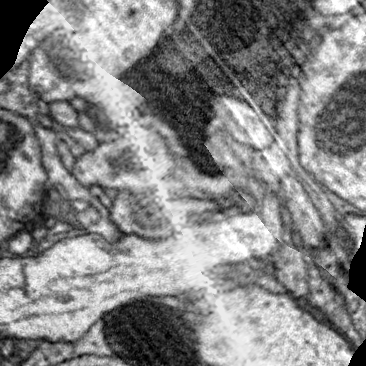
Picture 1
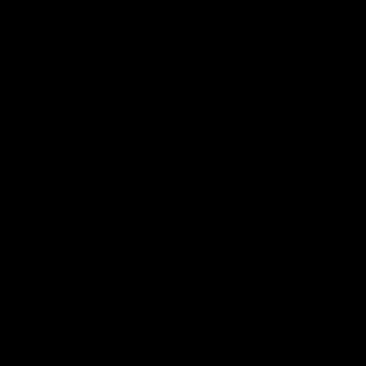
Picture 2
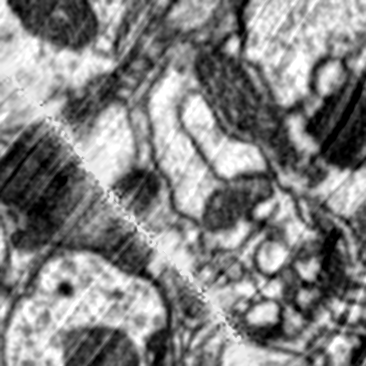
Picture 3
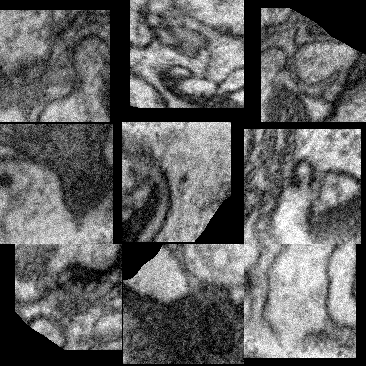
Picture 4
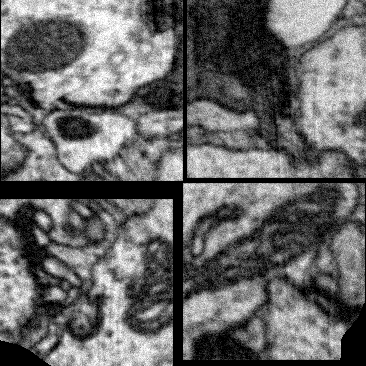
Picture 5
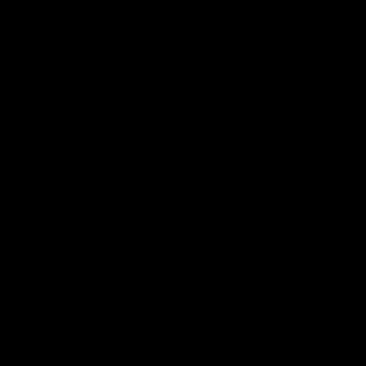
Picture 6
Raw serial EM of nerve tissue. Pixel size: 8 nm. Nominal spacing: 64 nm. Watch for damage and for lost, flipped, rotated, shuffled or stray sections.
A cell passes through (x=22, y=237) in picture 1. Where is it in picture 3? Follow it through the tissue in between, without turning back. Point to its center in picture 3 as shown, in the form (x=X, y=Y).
(x=295, y=318)

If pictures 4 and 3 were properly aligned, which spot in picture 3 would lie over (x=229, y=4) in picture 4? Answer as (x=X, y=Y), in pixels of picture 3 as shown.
(x=238, y=222)

